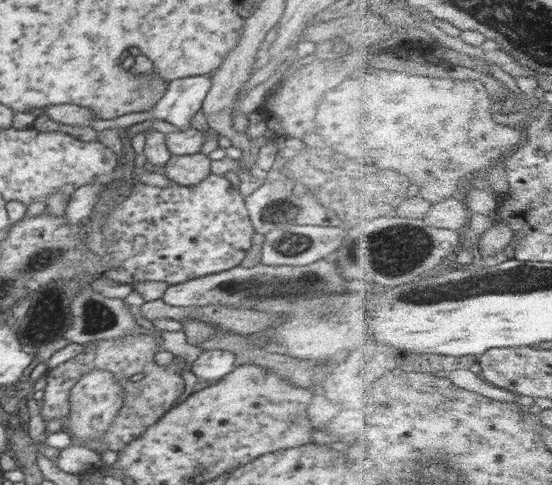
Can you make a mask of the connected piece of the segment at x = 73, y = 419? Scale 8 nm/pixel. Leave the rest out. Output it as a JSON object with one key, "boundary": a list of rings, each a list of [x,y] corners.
{"boundary":[[[93,369],[83,374],[79,382],[73,385],[69,395],[70,411],[65,424],[67,433],[71,437],[79,438],[82,443],[87,438],[104,436],[124,402],[122,392],[121,384],[115,380],[110,371]]]}

